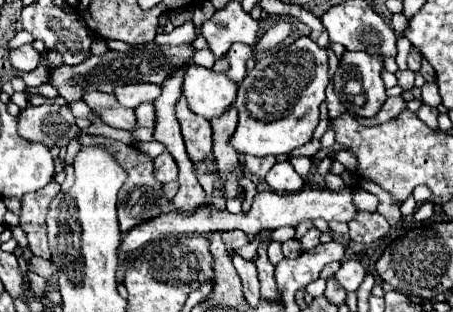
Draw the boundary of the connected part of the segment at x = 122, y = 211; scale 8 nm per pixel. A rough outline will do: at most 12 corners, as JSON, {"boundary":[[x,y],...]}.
{"boundary":[[81,135],[81,149],[101,145],[127,171],[119,191],[119,227],[167,213],[153,179],[153,159],[105,137]]}

